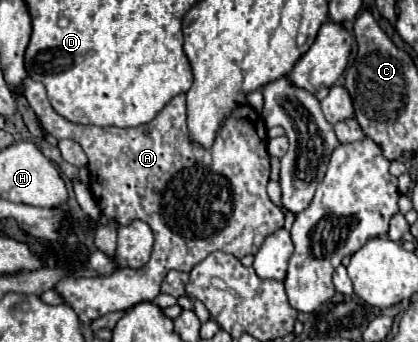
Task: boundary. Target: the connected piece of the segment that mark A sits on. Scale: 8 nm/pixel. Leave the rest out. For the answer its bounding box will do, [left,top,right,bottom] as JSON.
[22,75,284,325]

